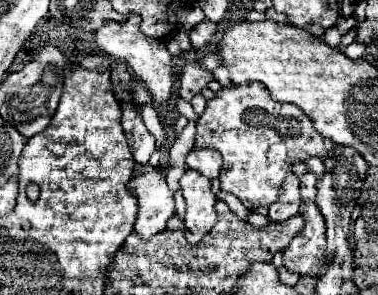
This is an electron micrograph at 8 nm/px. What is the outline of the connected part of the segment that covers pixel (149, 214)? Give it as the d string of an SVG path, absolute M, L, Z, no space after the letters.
M157 170L143 172L131 180L129 190L133 190L139 198L135 232L143 240L149 240L157 232L163 232L167 220L175 216L173 192L169 190L165 176Z

